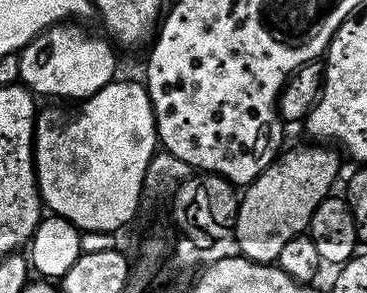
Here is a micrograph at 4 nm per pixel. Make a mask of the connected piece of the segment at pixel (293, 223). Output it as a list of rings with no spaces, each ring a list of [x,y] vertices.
[[[329,146],[313,147],[317,148],[282,151],[273,164],[240,193],[235,225],[236,251],[240,255],[260,264],[274,263],[279,250],[283,250],[291,238],[302,235],[308,229],[311,214],[315,214],[319,202],[334,191],[338,153]]]

